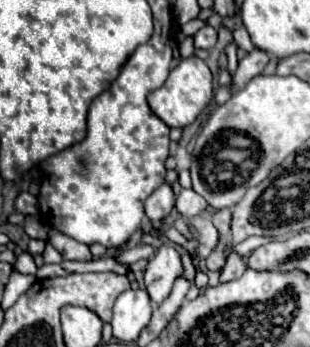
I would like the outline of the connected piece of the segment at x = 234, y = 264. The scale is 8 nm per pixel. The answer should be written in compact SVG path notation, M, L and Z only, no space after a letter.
M235 251L229 253L227 257L227 263L223 265L221 273L219 273L219 281L221 283L227 283L227 281L233 281L233 279L239 279L245 271L245 263L243 263L243 257Z

